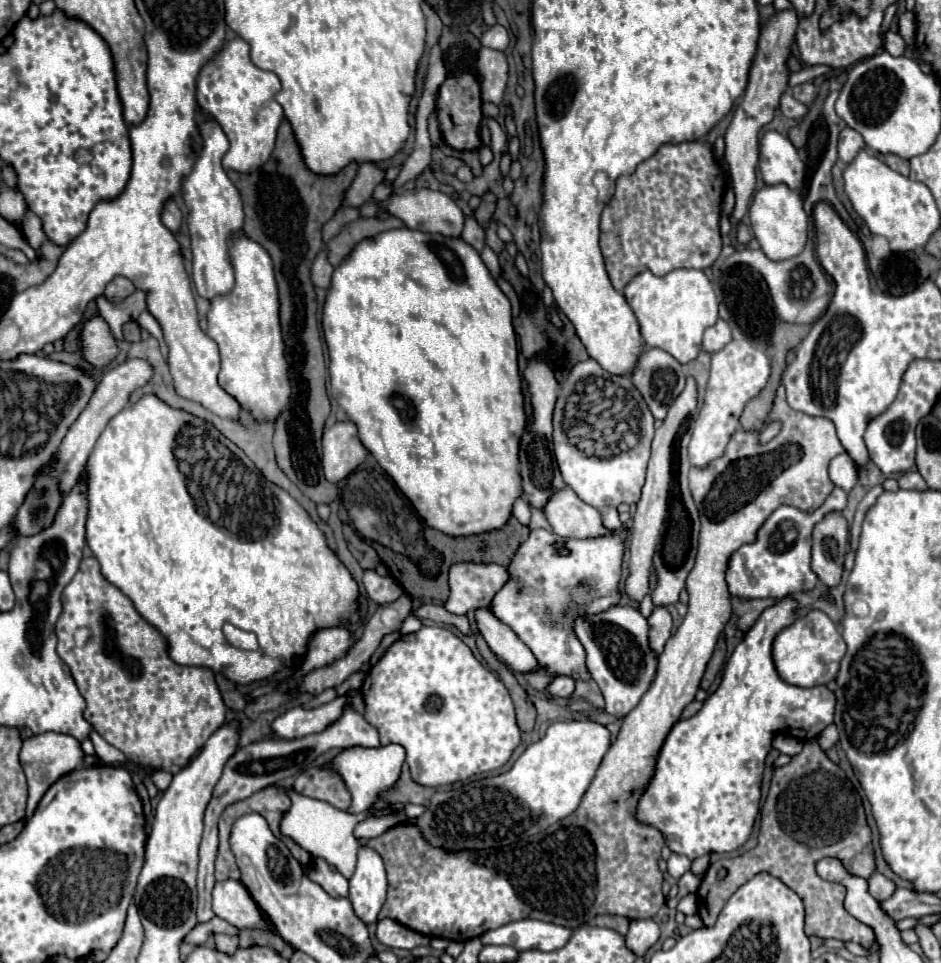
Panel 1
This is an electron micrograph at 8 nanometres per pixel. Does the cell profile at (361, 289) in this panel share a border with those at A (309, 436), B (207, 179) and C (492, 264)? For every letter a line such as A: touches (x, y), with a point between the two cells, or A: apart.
A: touches (325, 352)
B: apart
C: touches (486, 266)

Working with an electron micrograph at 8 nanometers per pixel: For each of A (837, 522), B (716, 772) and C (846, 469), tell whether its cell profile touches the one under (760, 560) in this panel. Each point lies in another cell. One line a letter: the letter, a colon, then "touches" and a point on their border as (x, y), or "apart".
A: touches (812, 542)
B: touches (783, 597)
C: touches (841, 488)

